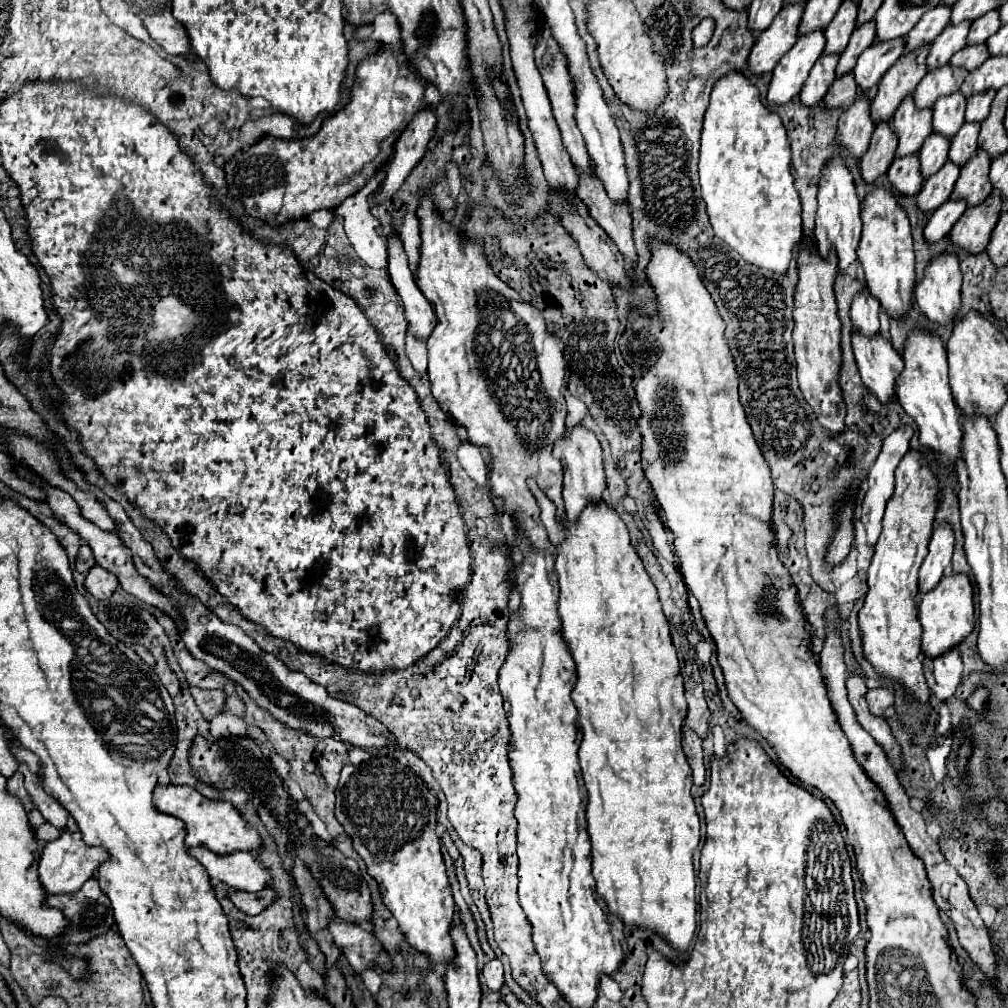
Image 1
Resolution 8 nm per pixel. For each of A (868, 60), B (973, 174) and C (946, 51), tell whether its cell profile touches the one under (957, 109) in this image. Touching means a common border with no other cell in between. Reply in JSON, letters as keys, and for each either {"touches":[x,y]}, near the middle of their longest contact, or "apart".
{"A":"apart","B":"apart","C":"apart"}

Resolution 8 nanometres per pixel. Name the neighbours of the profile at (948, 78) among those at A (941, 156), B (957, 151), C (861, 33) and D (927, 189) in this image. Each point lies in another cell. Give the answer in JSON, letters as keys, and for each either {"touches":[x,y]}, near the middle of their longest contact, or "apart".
{"A":"apart","B":"apart","C":"apart","D":"apart"}

